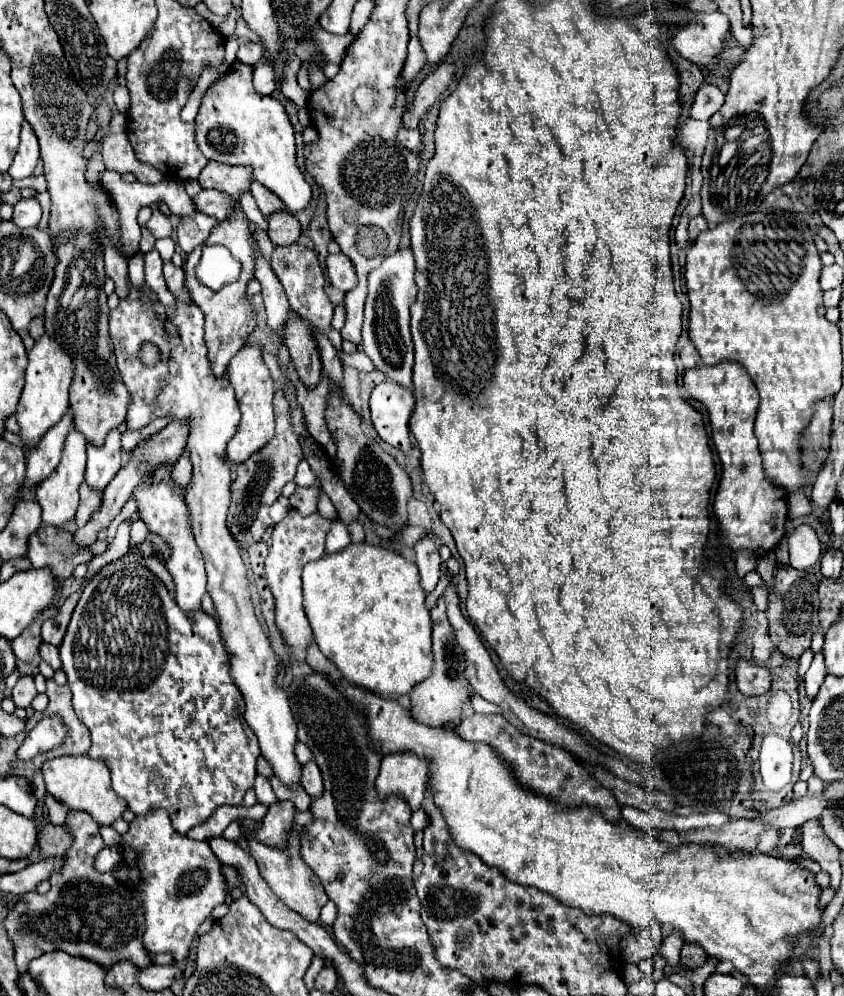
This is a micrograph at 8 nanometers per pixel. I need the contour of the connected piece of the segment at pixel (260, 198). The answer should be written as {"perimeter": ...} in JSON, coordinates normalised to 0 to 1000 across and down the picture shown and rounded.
{"perimeter":[[[300,182],[300,184],[297,184],[297,194],[300,194],[300,198],[302,198],[302,202],[305,202],[305,206],[307,206],[307,210],[309,210],[309,214],[312,214],[314,218],[319,218],[321,214],[335,210],[333,200],[328,200],[328,198],[326,198],[316,188],[312,188],[309,184]]]}

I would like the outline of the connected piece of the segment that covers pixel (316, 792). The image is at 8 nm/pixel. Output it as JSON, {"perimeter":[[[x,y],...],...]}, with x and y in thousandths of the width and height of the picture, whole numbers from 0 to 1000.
{"perimeter":[[[364,766],[364,768],[359,768],[357,788],[359,788],[359,792],[361,792],[371,802],[376,802],[376,800],[383,796],[383,780],[380,780],[380,774],[378,774],[376,766]]]}

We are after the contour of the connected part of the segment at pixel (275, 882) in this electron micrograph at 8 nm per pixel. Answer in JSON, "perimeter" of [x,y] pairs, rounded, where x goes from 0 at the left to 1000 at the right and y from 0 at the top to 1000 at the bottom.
{"perimeter":[[[345,838],[345,844],[342,844],[340,854],[309,848],[309,846],[305,846],[305,844],[297,842],[297,840],[293,840],[293,846],[295,846],[295,850],[297,850],[297,860],[305,864],[307,877],[309,877],[309,881],[316,885],[316,889],[321,891],[321,895],[323,895],[342,913],[347,913],[350,917],[354,917],[359,923],[364,923],[366,927],[378,927],[378,917],[380,917],[383,909],[390,905],[390,901],[385,899],[385,895],[383,895],[383,891],[380,891],[380,885],[376,883],[376,879],[371,877],[371,872],[364,870],[361,864],[357,862],[357,858],[354,858],[357,848],[354,848],[352,840]]]}

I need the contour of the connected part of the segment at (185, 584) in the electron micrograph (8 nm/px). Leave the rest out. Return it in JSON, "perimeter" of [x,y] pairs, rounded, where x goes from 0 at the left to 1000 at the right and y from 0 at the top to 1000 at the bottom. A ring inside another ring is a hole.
{"perimeter":[[[188,485],[188,487],[174,487],[174,489],[162,489],[160,491],[160,501],[162,509],[167,513],[167,521],[174,525],[179,535],[191,537],[200,547],[203,547],[203,559],[195,565],[198,573],[205,577],[207,589],[210,589],[210,607],[222,615],[233,615],[238,613],[238,601],[245,595],[245,577],[243,577],[243,567],[236,549],[231,547],[229,537],[224,535],[224,519],[222,519],[222,509],[214,499],[210,499],[203,493],[200,485]]]}

